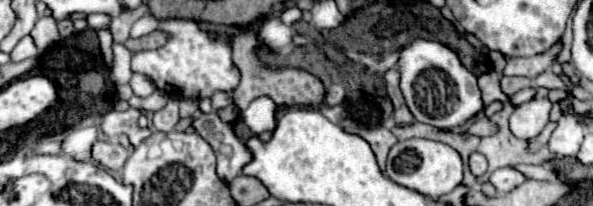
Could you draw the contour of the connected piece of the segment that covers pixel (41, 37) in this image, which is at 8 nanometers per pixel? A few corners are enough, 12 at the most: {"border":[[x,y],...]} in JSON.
{"border":[[39,17],[31,37],[45,51],[59,41],[53,17]]}

